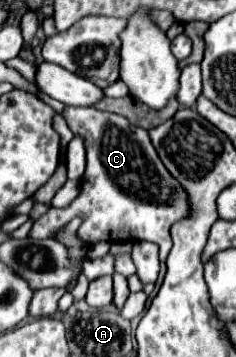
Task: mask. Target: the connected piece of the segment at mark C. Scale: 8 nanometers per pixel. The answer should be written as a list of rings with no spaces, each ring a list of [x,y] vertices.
[[[66,107],[62,111],[70,131],[86,143],[86,173],[80,195],[66,207],[50,207],[34,221],[30,237],[48,239],[54,229],[74,217],[82,217],[80,235],[88,245],[96,241],[152,241],[158,243],[159,259],[164,261],[172,248],[170,227],[188,213],[188,193],[164,167],[154,151],[148,131],[134,127],[126,117],[94,107]]]

